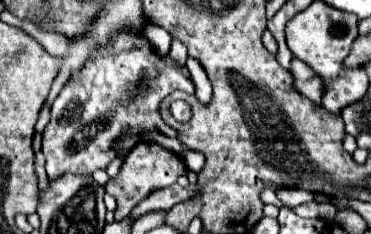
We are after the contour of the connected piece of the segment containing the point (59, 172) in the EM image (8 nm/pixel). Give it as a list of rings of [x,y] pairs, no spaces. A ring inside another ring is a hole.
[[[119,34],[113,38],[111,50],[99,50],[91,60],[87,60],[87,64],[69,80],[51,106],[51,120],[43,130],[43,154],[47,160],[49,180],[61,178],[67,172],[89,176],[97,168],[107,168],[107,164],[115,158],[113,144],[119,138],[119,132],[123,128],[131,128],[133,132],[141,134],[145,130],[153,130],[153,124],[159,126],[159,104],[175,90],[189,94],[195,90],[185,66],[177,66],[169,56],[161,58],[153,54],[143,34]]]

